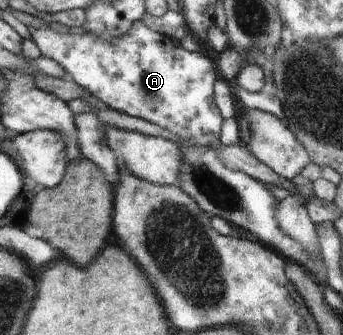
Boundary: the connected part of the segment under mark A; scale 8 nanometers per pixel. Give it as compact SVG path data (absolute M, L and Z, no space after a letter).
M137 20L135 25L129 29L129 33L120 36L113 35L113 39L103 41L100 40L100 35L94 38L87 34L69 34L68 31L58 32L49 26L29 26L28 30L42 55L56 61L67 72L67 76L73 79L78 86L84 88L87 93L99 98L104 104L118 112L144 119L172 133L171 140L177 142L184 151L182 185L179 188L185 190L189 197L197 201L205 213L228 221L243 233L247 233L251 240L261 241L263 246L301 264L321 283L327 283L326 268L320 253L313 256L303 247L302 243L289 237L279 227L274 214L274 207L278 201L270 191L265 189L264 183L249 177L249 174L229 169L218 156L223 117L215 105L213 95L213 83L217 79L215 63L213 63L214 56L185 50L180 40L155 32L140 20Z

